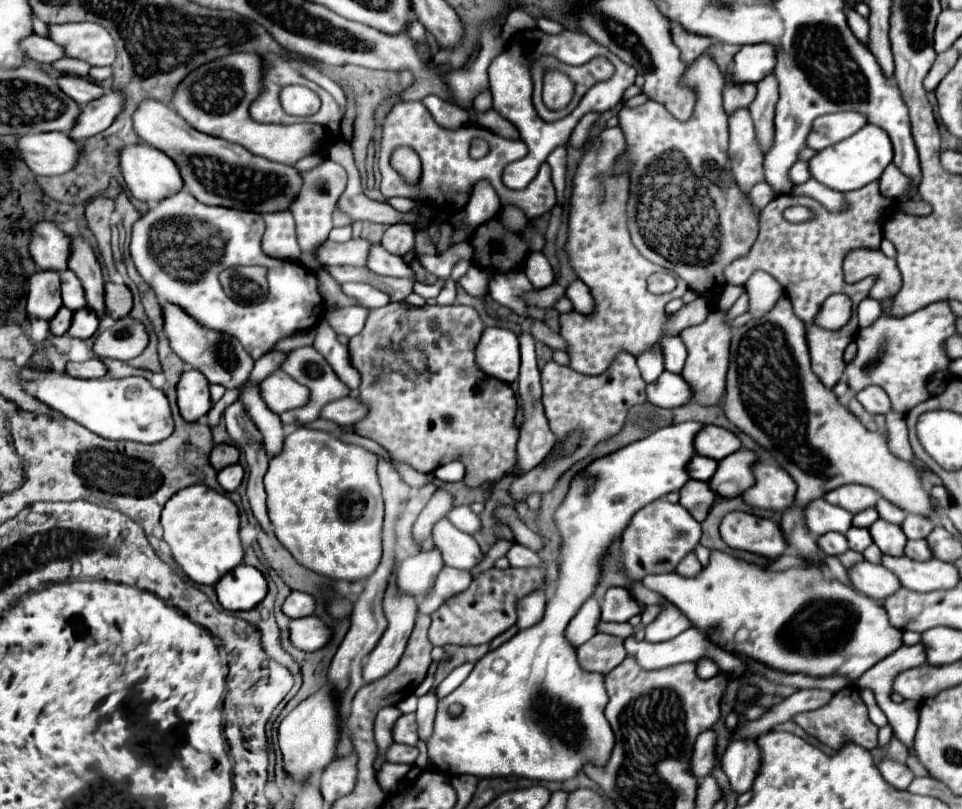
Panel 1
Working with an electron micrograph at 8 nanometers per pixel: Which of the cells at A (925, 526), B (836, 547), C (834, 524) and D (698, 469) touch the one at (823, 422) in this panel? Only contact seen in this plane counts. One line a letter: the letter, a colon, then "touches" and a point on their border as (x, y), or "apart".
A: touches (920, 514)
B: touches (817, 544)
C: touches (804, 517)
D: apart

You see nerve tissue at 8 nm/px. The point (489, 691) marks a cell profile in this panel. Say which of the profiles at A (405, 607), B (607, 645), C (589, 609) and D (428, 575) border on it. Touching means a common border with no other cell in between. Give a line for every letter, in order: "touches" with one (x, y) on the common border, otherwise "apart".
A: apart
B: touches (583, 668)
C: touches (571, 619)
D: apart

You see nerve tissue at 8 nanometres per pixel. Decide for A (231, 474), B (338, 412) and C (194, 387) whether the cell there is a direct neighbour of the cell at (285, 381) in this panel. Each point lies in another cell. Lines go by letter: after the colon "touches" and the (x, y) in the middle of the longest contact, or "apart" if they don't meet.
A: apart
B: apart
C: apart

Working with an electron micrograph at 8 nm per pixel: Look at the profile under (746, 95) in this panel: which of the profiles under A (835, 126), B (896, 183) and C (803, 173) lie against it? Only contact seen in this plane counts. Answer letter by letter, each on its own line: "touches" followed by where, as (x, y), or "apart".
A: apart
B: apart
C: apart

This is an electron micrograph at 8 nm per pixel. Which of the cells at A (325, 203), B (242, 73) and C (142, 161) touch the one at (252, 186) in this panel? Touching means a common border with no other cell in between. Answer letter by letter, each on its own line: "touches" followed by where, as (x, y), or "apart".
A: touches (298, 191)
B: touches (226, 139)
C: touches (168, 156)

